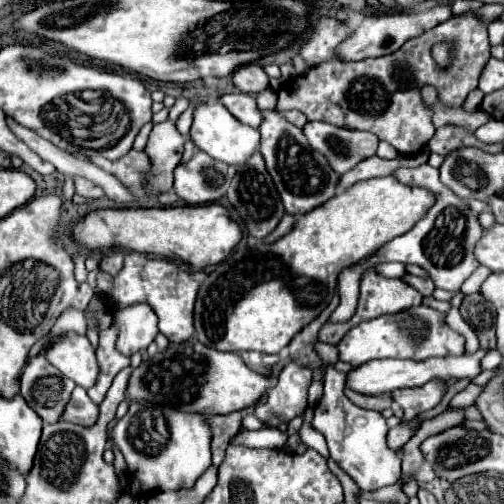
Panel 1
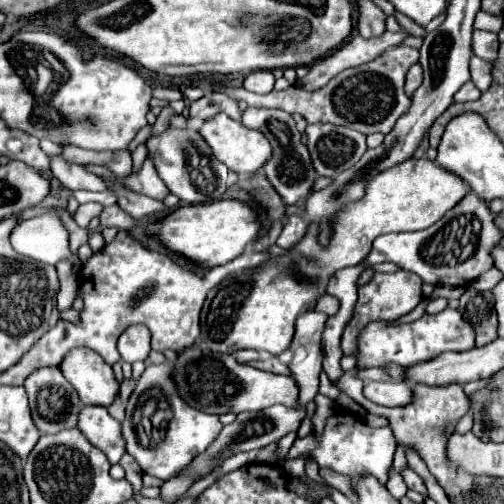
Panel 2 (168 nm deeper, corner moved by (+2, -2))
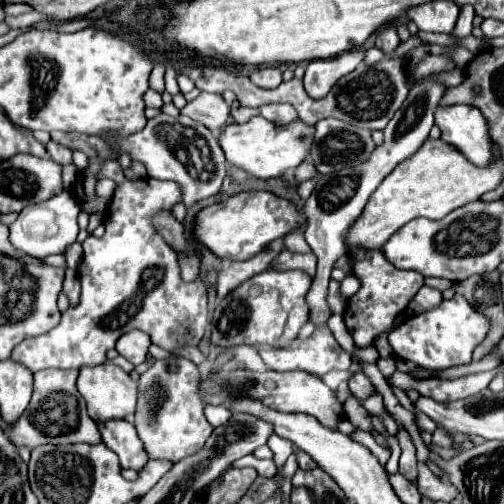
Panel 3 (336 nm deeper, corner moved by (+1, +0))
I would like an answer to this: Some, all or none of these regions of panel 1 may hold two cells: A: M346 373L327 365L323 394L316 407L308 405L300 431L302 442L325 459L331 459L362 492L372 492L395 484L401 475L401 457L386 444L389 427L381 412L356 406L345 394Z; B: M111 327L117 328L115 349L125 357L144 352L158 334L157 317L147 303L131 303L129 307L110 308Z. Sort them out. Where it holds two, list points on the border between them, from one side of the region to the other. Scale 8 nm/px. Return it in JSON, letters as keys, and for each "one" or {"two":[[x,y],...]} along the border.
{"A":{"two":[[315,407],[312,411],[311,423],[323,435],[329,458]]},"B":"one"}

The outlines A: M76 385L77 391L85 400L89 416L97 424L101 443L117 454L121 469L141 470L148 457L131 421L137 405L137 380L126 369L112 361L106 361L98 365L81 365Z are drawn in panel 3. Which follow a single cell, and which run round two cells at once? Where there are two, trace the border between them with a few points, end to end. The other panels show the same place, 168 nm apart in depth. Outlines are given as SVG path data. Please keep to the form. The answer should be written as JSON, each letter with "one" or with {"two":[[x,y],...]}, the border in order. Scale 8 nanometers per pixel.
{"A":{"two":[[130,418],[112,417],[96,423]]}}

